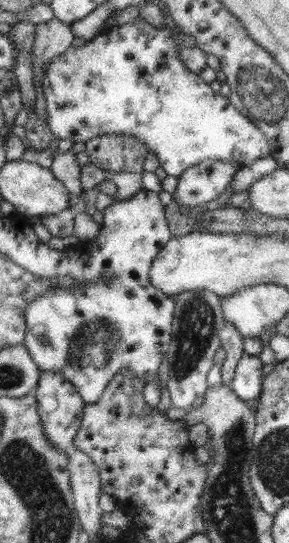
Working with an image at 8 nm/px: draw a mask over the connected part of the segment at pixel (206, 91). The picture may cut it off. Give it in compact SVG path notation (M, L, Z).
M140 18L138 22L126 23L122 26L115 25L114 28L109 29L107 32L100 32L92 40L86 41L84 45L80 47L72 45L66 52L53 58L43 68L43 76L41 76L41 85L44 88L44 96L47 102L48 117L46 121L53 136L59 139L70 140L73 143L85 143L91 138L107 134L123 134L124 136L134 137L141 143L144 143L149 152L153 152L158 157L159 166L164 168L163 171L166 175L176 177L179 177L187 168L206 159L223 160L224 162L239 164L241 168L252 164L258 158L269 156L270 145L266 135L247 116L236 110L228 98L224 98L220 93L216 95L208 82L204 81L199 74L194 74L186 68L186 65L179 58L179 52L184 47L194 47L196 44L195 38L191 34L185 34L185 32L184 34L178 34L176 31L177 29L175 32L169 31L165 24L162 29L156 29L156 27L152 27L147 21Z

